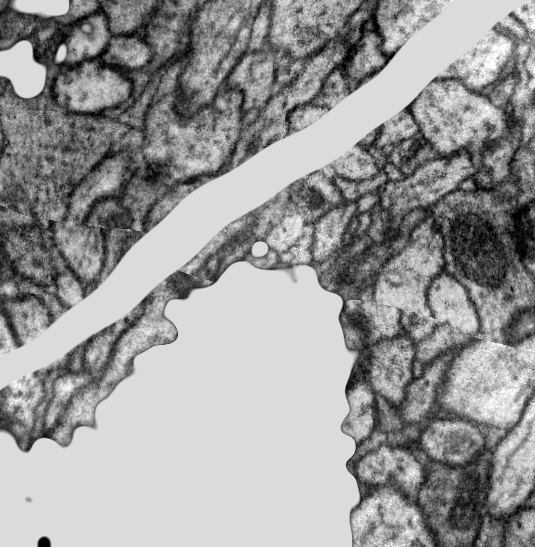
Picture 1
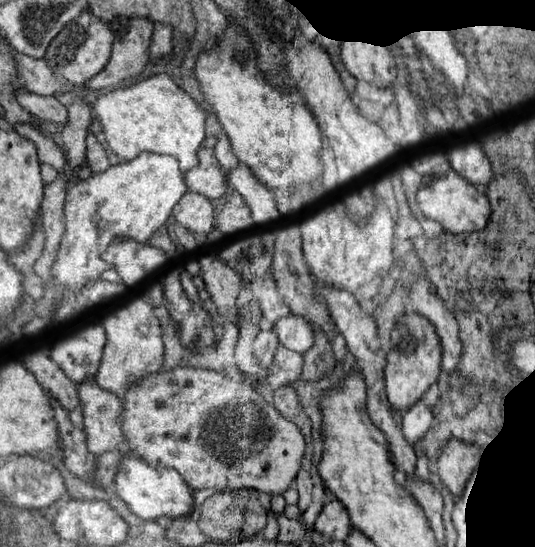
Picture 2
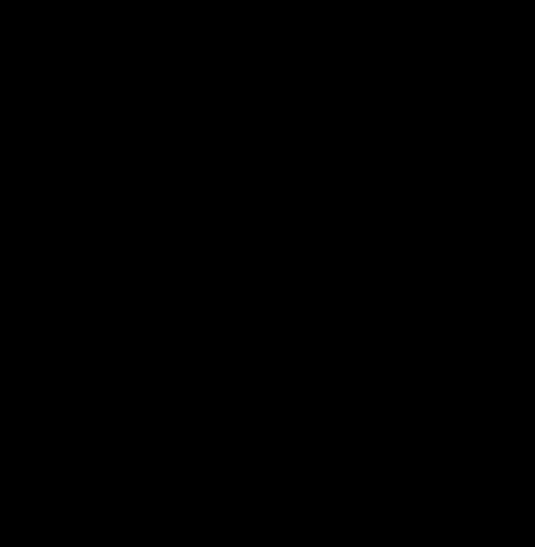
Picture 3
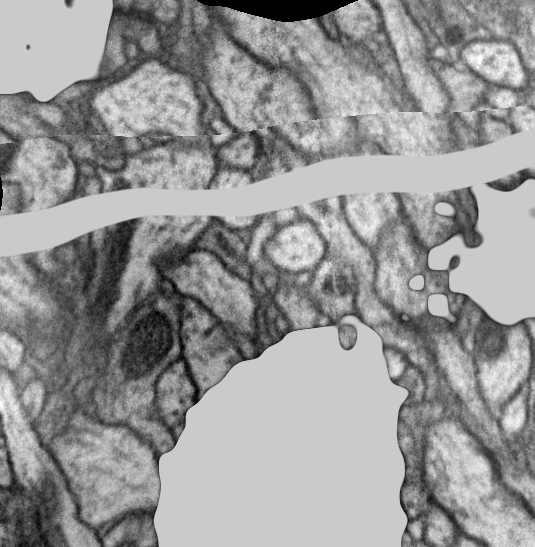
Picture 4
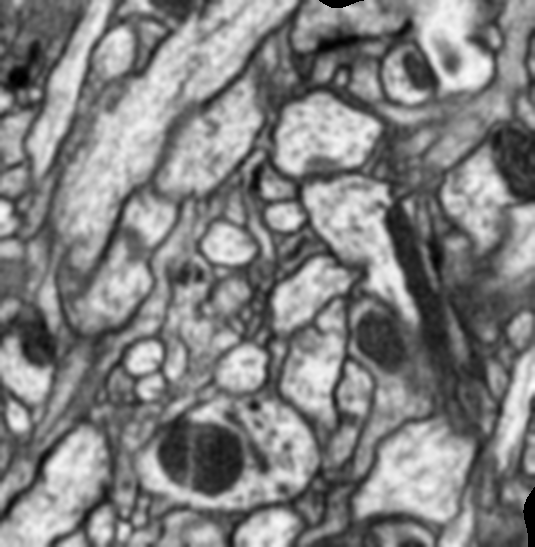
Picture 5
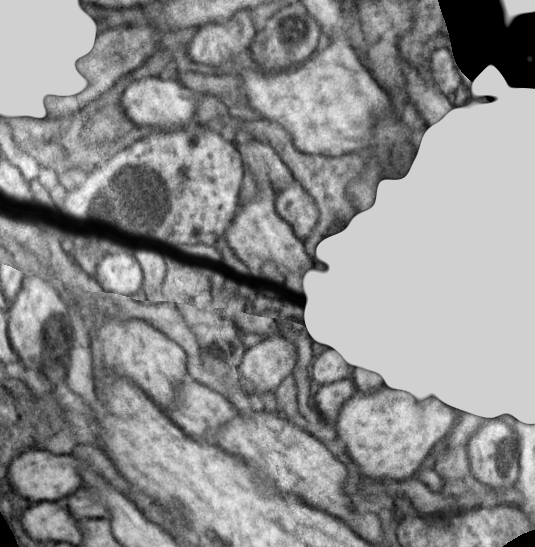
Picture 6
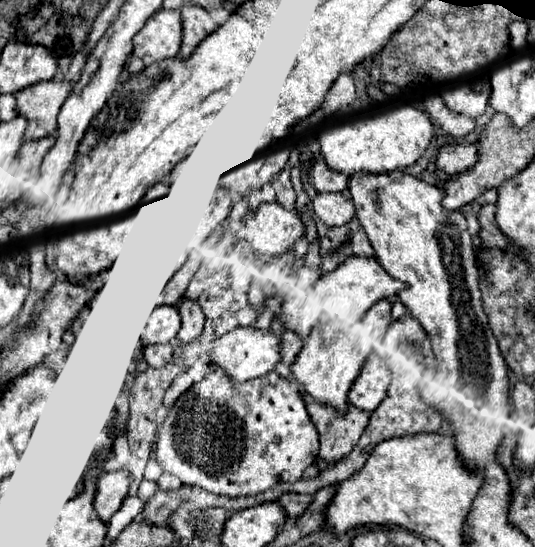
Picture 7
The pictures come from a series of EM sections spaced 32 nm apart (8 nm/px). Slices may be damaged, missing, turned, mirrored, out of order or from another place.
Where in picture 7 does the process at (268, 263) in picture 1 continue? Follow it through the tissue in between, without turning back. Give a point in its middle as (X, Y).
(162, 324)

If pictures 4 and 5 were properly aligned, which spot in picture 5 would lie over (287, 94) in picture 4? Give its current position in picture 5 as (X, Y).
(189, 129)

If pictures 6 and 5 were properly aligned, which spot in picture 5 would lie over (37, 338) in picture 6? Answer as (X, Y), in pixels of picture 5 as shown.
(20, 350)

